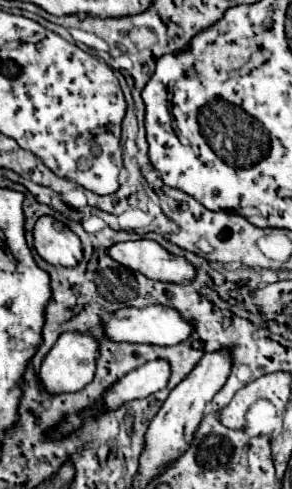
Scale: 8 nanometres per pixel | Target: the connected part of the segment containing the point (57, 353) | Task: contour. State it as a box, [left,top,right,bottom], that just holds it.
[39,333,99,395]

